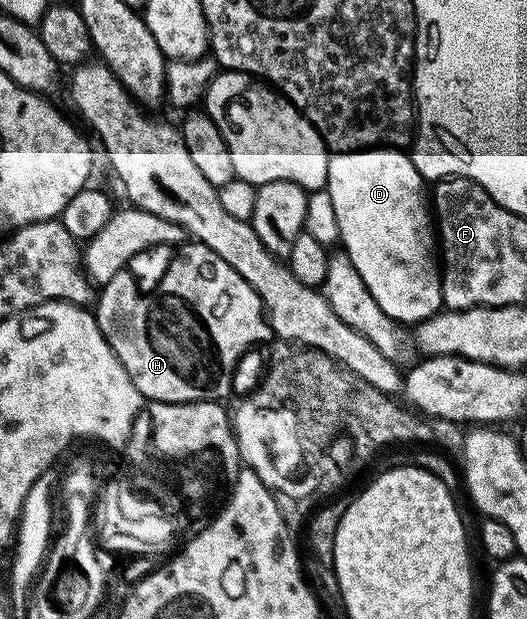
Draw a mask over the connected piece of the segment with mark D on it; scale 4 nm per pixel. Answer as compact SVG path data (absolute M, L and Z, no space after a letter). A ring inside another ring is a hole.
M378 146L367 148L360 152L334 152L330 155L327 166L327 191L331 194L331 203L335 205L335 219L339 221L339 234L341 235L339 244L345 255L351 258L355 270L359 270L359 278L371 290L371 298L379 302L379 310L387 314L398 325L416 326L427 318L431 318L436 312L442 311L441 302L441 270L439 267L439 244L435 239L435 220L431 215L431 200L427 195L427 181L421 177L419 170L415 170L412 155L408 151L395 148Z

